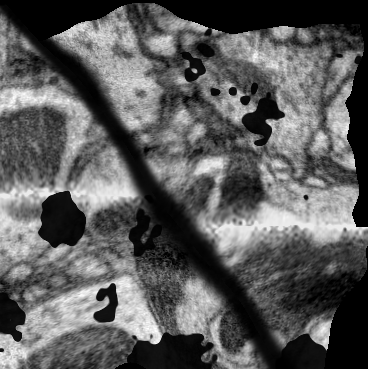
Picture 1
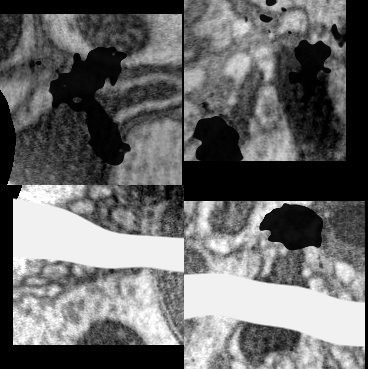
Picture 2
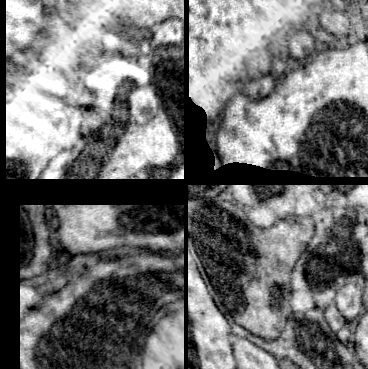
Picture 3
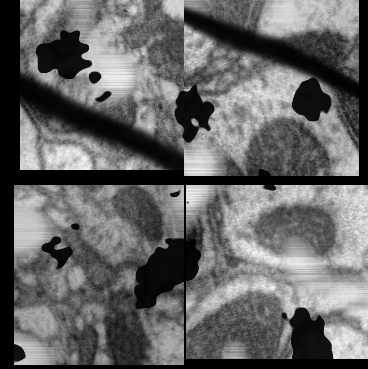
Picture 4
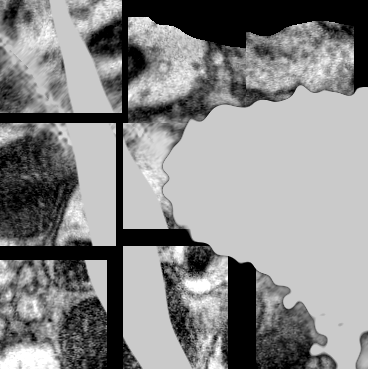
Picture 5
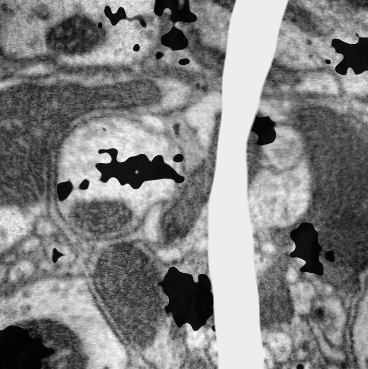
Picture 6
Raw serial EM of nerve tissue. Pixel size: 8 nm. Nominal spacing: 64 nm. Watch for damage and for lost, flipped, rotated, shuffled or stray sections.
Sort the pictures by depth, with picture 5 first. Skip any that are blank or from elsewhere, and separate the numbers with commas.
5, 6, 3, 2, 4, 1

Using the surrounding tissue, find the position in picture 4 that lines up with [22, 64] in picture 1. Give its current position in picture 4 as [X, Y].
[231, 258]

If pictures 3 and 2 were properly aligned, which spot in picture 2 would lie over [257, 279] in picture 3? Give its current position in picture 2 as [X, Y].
[198, 351]

